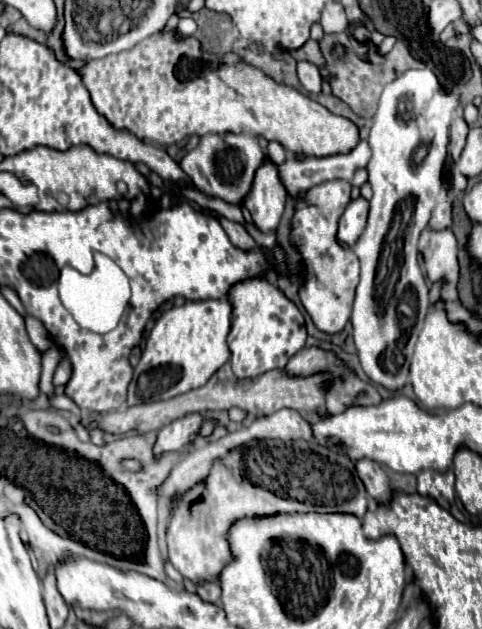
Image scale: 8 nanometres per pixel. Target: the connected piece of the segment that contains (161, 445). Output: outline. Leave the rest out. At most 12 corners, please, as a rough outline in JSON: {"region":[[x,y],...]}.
{"region":[[186,414],[158,432],[154,452],[178,452],[198,436],[202,414]]}

